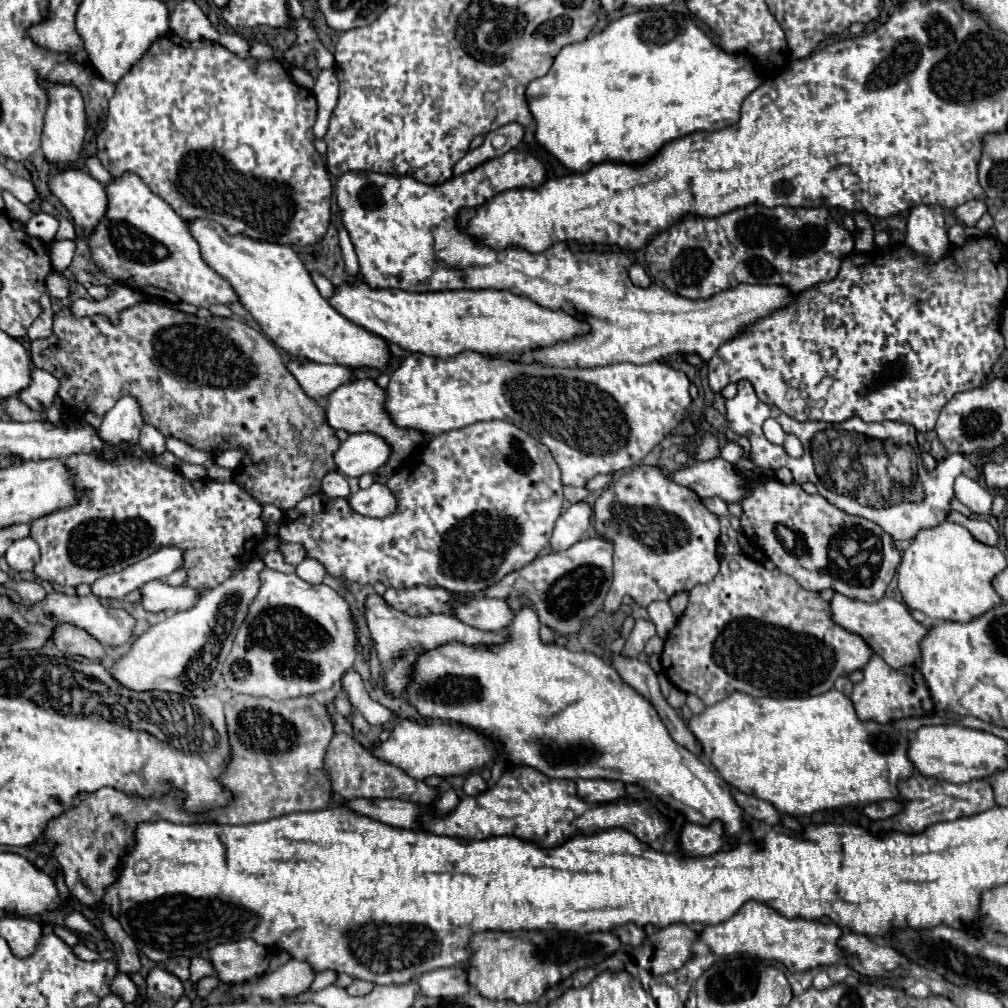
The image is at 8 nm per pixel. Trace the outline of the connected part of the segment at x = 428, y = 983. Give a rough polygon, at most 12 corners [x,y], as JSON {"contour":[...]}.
{"contour":[[463,967],[435,969],[415,981],[425,997],[457,997],[471,989]]}

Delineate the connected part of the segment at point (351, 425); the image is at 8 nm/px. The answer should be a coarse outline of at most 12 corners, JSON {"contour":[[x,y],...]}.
{"contour":[[371,379],[339,385],[327,397],[329,427],[375,433],[391,447],[373,477],[387,483],[423,435],[397,429]]}

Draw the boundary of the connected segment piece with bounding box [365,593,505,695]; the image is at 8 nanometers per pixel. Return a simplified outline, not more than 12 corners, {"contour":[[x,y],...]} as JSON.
{"contour":[[377,593],[365,617],[385,671],[403,695],[413,661],[445,641],[497,645],[501,633],[461,625],[451,613],[411,617]]}

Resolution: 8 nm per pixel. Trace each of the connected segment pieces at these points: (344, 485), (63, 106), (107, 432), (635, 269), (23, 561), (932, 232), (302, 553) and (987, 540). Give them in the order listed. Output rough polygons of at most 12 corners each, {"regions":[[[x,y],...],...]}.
{"regions":[[[337,471],[323,477],[323,493],[331,499],[349,497],[349,483]],[[49,85],[43,155],[79,159],[85,105],[71,85]],[[121,397],[97,435],[107,445],[135,445],[143,419],[137,399]],[[641,265],[629,269],[629,277],[639,287],[649,287],[651,279]],[[19,539],[5,557],[13,571],[33,571],[39,545]],[[911,209],[905,245],[939,261],[949,251],[943,209]],[[295,543],[281,545],[281,553],[287,563],[299,565],[307,551]],[[954,510],[947,520],[969,529],[977,541],[997,545],[999,535],[985,519]]]}

